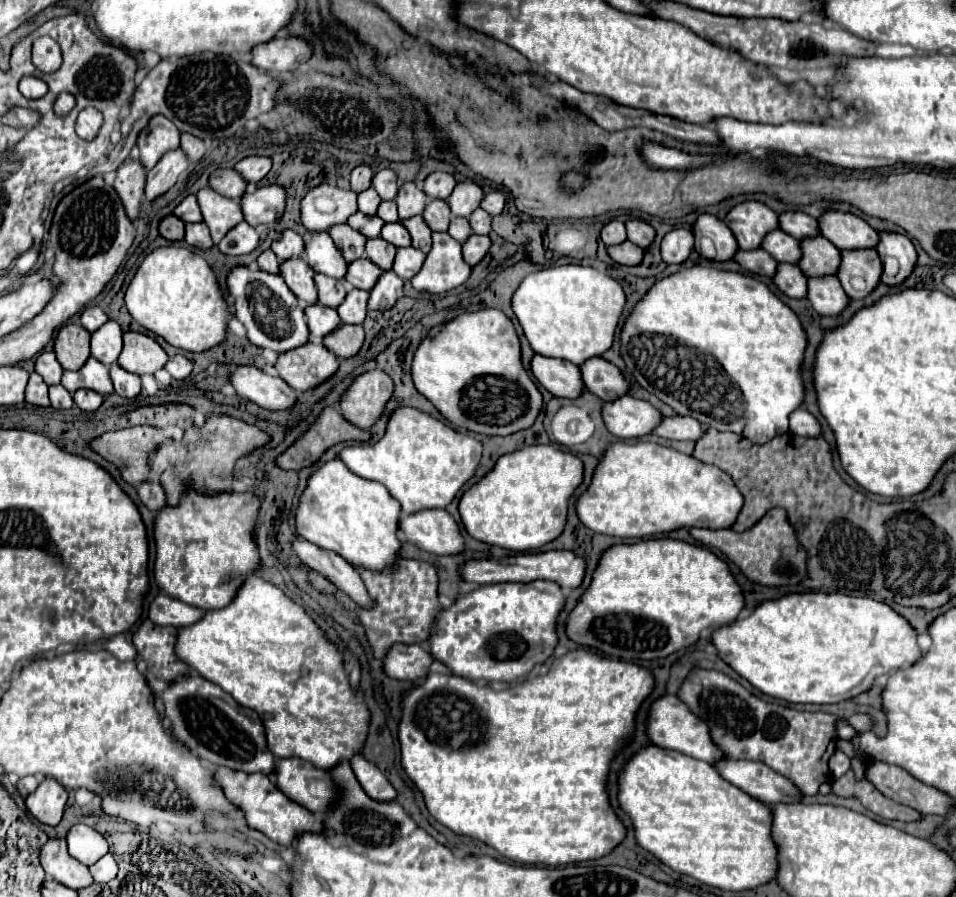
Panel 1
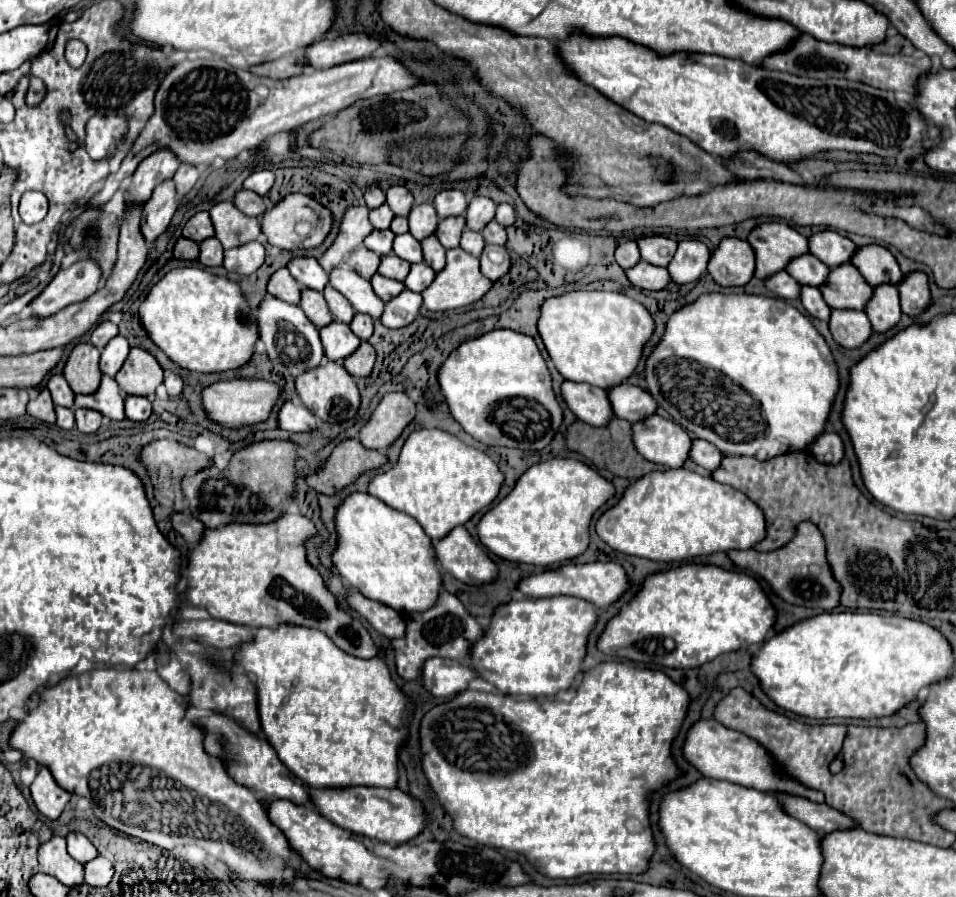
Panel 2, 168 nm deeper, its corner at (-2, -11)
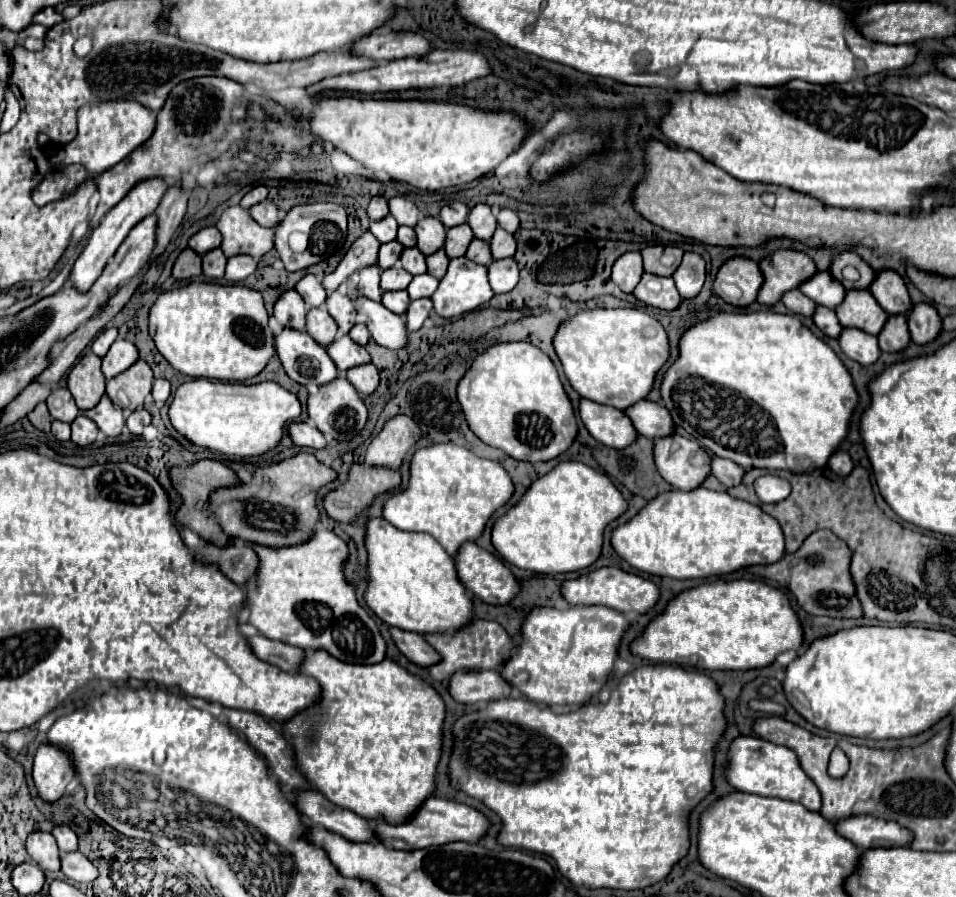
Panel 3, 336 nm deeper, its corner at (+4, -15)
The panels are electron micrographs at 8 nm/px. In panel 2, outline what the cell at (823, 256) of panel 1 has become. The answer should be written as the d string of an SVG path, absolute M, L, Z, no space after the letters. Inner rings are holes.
M840 264L840 268L830 268L828 280L820 286L820 292L830 308L854 310L862 310L872 296L870 284L852 264Z

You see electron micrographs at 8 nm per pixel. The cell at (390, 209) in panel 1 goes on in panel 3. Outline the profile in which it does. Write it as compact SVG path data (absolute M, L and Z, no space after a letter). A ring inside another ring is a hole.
M400 226L396 240L398 240L402 246L406 246L406 248L416 246L416 232L414 232L414 228L410 228L410 226Z

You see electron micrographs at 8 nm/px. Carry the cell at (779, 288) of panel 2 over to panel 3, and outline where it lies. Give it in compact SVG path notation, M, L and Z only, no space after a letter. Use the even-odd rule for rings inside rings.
M800 290L788 292L788 294L782 298L782 304L784 304L788 310L792 310L794 314L800 314L800 316L806 316L806 318L812 318L812 316L814 316L814 308L816 308L816 304L814 304L808 296L804 296Z

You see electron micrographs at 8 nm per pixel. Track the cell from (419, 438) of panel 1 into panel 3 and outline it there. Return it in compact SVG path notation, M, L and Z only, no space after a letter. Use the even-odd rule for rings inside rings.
M434 444L414 454L408 490L392 492L386 498L384 518L400 530L434 536L450 556L456 556L462 544L476 542L482 536L490 516L502 508L512 494L514 482L502 464L478 458L456 444Z

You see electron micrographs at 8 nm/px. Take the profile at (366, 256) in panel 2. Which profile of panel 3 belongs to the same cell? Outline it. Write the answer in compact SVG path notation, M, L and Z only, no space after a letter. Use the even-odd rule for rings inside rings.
M368 266L360 270L360 284L358 292L374 302L382 300L382 290L380 290L380 272L378 266Z

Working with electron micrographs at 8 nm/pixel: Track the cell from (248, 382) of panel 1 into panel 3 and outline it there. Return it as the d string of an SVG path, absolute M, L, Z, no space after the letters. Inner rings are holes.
M292 422L288 430L292 436L292 442L300 448L314 448L314 450L326 448L326 438L322 436L322 432L318 432L318 428L310 426L308 422Z

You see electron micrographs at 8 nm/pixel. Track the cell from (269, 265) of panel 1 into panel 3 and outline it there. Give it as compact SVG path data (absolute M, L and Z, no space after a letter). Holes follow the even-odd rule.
M288 290L280 296L280 300L274 306L274 318L282 328L294 328L304 330L306 326L306 304L302 296L296 290Z

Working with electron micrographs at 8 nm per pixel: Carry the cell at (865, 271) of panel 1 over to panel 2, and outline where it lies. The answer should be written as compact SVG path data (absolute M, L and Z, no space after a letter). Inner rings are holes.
M880 284L880 288L874 288L872 300L868 300L864 312L876 332L886 332L888 328L892 328L902 314L896 286Z

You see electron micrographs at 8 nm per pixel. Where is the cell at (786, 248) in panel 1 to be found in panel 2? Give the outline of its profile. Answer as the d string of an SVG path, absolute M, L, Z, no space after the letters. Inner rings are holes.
M804 254L804 256L796 256L796 260L790 260L786 272L798 284L820 286L820 284L824 284L830 268L826 264L822 264L818 258L814 258L812 254Z

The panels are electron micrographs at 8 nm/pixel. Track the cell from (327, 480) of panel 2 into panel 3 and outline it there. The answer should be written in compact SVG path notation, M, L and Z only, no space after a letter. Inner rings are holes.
M354 464L348 480L324 498L324 508L330 518L350 524L372 506L374 498L398 488L400 482L402 478L396 470Z

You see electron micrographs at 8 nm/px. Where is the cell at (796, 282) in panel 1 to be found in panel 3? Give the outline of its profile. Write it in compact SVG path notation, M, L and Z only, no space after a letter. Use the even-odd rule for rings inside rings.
M818 306L816 308L816 314L814 314L814 324L830 338L838 338L842 334L842 326L838 322L838 316L834 310L828 310L824 306Z

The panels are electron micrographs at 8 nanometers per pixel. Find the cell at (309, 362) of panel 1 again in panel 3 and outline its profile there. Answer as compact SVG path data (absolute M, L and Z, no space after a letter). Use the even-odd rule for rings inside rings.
M340 376L338 380L322 386L318 394L310 394L308 416L314 420L316 428L324 436L334 438L338 442L348 442L350 438L354 438L356 434L360 434L364 430L366 420L368 420L368 408L364 404L364 400L360 398L360 394L354 390L354 386L344 376Z

